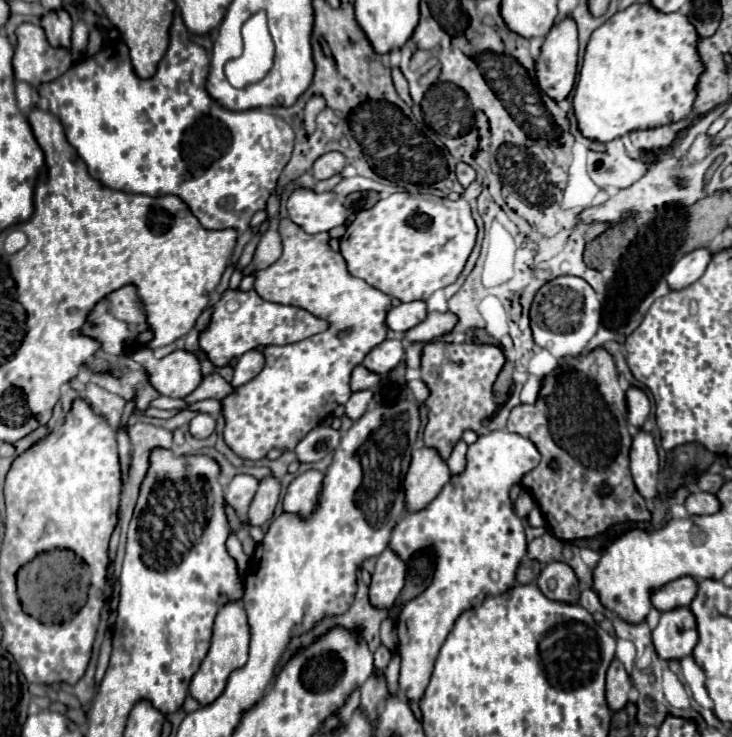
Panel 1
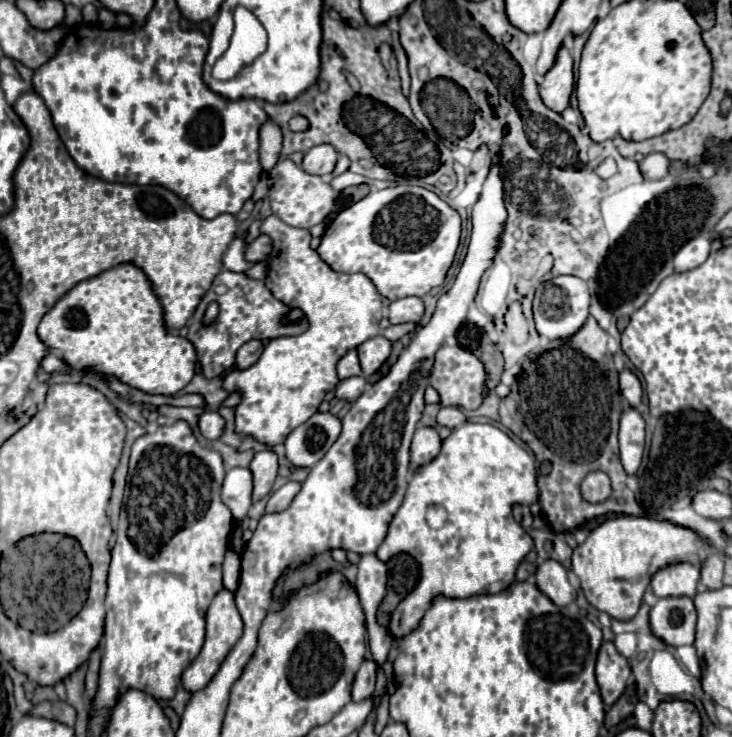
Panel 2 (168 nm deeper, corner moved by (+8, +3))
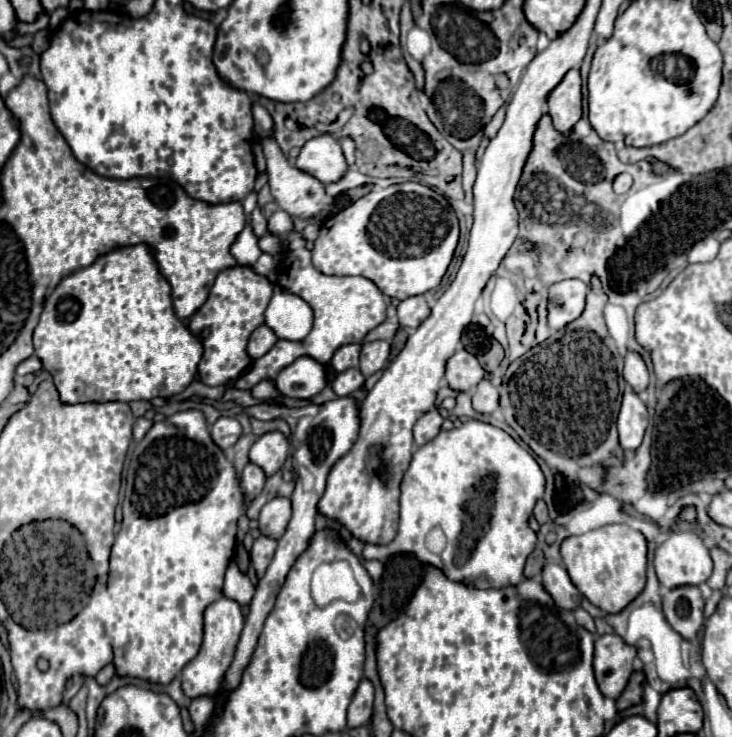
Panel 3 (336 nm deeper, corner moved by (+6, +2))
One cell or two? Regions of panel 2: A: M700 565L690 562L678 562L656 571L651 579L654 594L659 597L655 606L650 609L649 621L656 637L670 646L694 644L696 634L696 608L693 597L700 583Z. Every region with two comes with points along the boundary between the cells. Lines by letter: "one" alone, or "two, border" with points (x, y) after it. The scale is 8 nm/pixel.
A: two, border (659, 597), (688, 595), (692, 598)

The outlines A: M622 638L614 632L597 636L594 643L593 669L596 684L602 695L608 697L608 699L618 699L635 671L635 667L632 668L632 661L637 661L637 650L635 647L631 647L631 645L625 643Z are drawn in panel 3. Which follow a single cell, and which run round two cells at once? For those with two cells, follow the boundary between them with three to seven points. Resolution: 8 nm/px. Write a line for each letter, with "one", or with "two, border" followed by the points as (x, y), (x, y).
A: one

